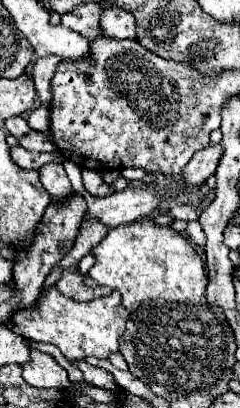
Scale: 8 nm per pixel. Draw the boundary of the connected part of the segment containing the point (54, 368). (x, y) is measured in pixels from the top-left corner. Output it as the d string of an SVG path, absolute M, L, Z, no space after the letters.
M32 348L32 362L22 364L22 378L34 388L70 388L68 374L52 356Z

